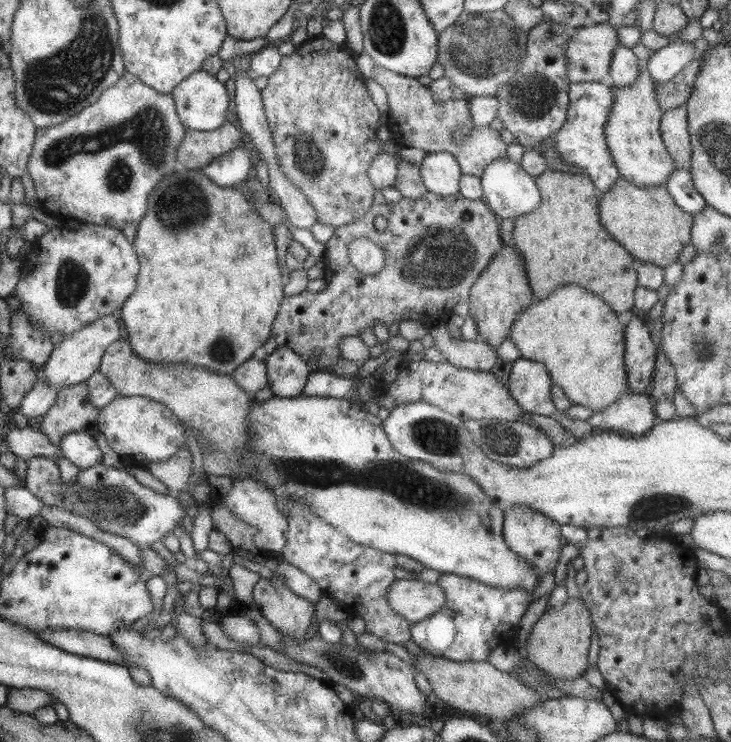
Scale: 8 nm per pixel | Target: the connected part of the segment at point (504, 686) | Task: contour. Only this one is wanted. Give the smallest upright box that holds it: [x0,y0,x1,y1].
[410,653,545,722]

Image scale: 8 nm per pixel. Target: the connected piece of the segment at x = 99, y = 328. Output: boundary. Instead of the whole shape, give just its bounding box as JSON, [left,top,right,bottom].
[40,315,121,390]

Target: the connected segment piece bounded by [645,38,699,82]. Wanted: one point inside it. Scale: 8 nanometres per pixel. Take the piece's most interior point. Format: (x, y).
(663, 64)

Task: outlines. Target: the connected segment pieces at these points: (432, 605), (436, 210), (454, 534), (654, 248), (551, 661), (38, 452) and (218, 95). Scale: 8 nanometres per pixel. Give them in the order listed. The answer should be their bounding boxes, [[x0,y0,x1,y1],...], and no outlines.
[[385,579,445,623],[271,191,503,373],[230,395,541,596],[599,178,692,269],[527,597,591,680],[2,424,61,461],[170,69,229,132]]

